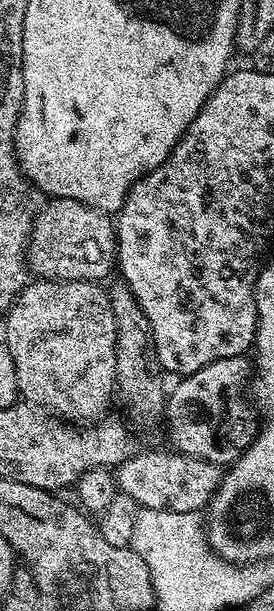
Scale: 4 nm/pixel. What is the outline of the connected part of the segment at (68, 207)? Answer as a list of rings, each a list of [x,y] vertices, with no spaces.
[[[50,198],[34,219],[28,247],[28,266],[39,279],[92,282],[106,278],[116,266],[116,226],[101,210],[67,198]]]

